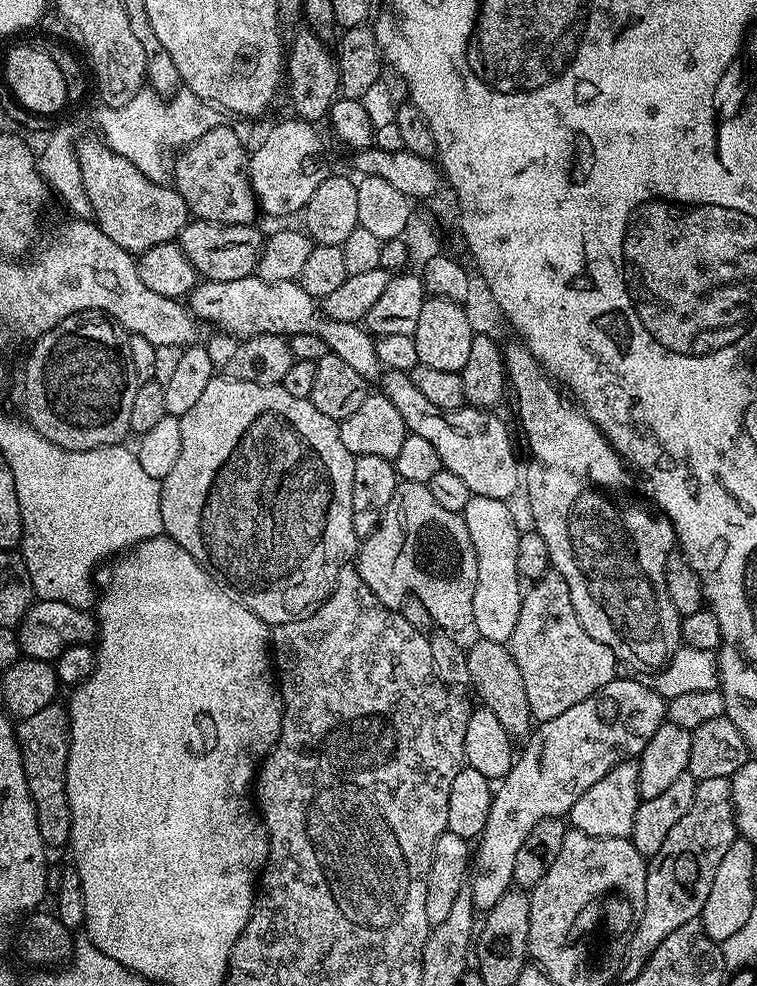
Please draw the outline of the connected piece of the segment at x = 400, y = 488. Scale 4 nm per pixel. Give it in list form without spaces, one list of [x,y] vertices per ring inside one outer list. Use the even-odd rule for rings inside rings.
[[[400,480],[378,526],[359,541],[354,556],[356,573],[382,602],[393,610],[413,592],[428,611],[437,629],[449,634],[471,625],[474,586],[478,582],[478,558],[459,512],[445,510],[432,497],[427,484]]]

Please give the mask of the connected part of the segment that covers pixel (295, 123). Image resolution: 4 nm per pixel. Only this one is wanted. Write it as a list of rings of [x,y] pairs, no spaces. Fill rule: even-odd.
[[[299,118],[276,124],[264,136],[264,141],[250,152],[248,177],[255,190],[258,208],[268,216],[292,216],[303,213],[310,194],[322,186],[330,174],[324,161],[324,144],[309,121]]]

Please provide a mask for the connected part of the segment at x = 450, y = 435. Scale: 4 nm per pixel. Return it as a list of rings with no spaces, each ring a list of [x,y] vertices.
[[[388,370],[383,373],[383,378],[383,395],[394,402],[409,433],[426,438],[426,442],[434,446],[443,468],[450,470],[450,474],[458,474],[458,478],[466,482],[473,496],[511,501],[516,487],[521,487],[522,468],[521,465],[516,465],[516,460],[508,449],[508,432],[504,429],[503,422],[496,417],[495,411],[465,406],[447,412],[434,406],[434,402],[428,401],[420,393],[409,373]]]

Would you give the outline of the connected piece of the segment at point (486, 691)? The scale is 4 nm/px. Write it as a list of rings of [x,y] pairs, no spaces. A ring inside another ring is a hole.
[[[479,638],[473,641],[472,648],[467,649],[471,691],[476,691],[476,696],[480,699],[477,701],[488,708],[490,714],[496,715],[498,722],[502,722],[508,736],[527,737],[533,719],[530,702],[526,702],[526,686],[522,686],[522,673],[518,671],[518,662],[514,662],[511,651],[505,645]]]

